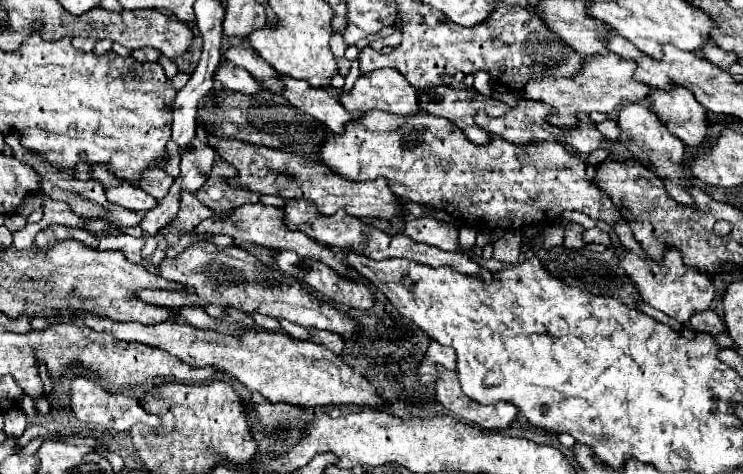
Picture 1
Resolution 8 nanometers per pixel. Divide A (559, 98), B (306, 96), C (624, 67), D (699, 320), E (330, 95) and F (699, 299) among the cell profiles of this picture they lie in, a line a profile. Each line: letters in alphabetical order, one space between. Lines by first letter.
A C
B E
D
F

